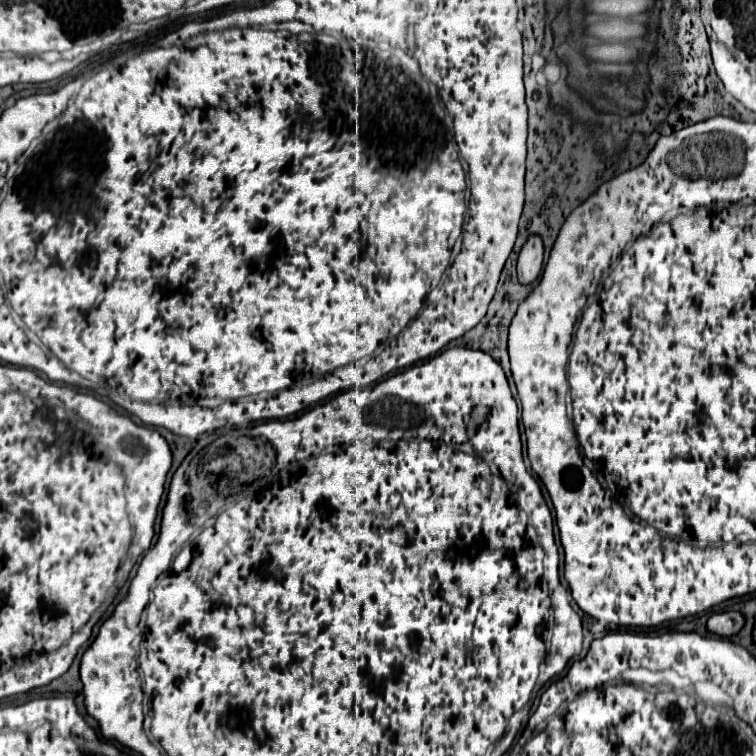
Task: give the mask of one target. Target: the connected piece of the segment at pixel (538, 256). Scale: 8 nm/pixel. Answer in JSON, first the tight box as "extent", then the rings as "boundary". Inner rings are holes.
{"extent":[518,235,544,283],"boundary":[[[530,235],[518,253],[518,279],[520,283],[532,283],[542,269],[542,255],[544,245],[540,235]]]}

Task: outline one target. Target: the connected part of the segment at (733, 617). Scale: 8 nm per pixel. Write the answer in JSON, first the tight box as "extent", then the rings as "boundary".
{"extent":[708,611,744,637],"boundary":[[[724,611],[716,613],[708,619],[708,631],[722,635],[722,637],[732,637],[744,627],[744,615],[740,611]]]}

